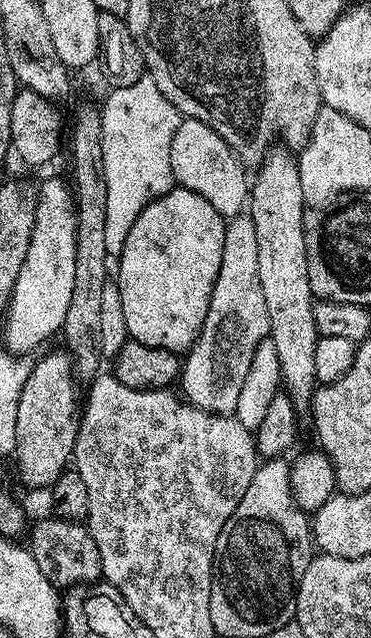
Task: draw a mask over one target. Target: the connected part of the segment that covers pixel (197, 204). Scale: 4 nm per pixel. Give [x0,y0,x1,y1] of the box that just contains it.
[114,188,225,352]

